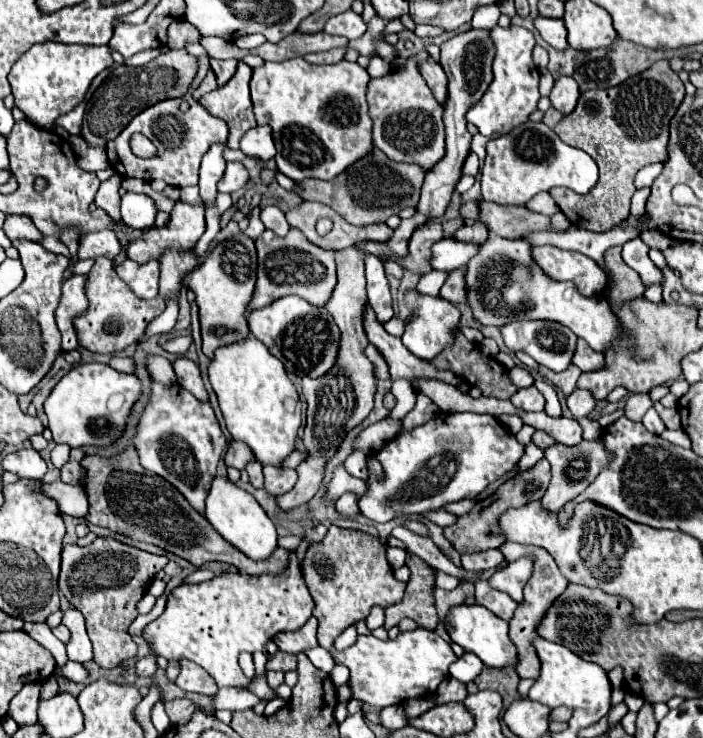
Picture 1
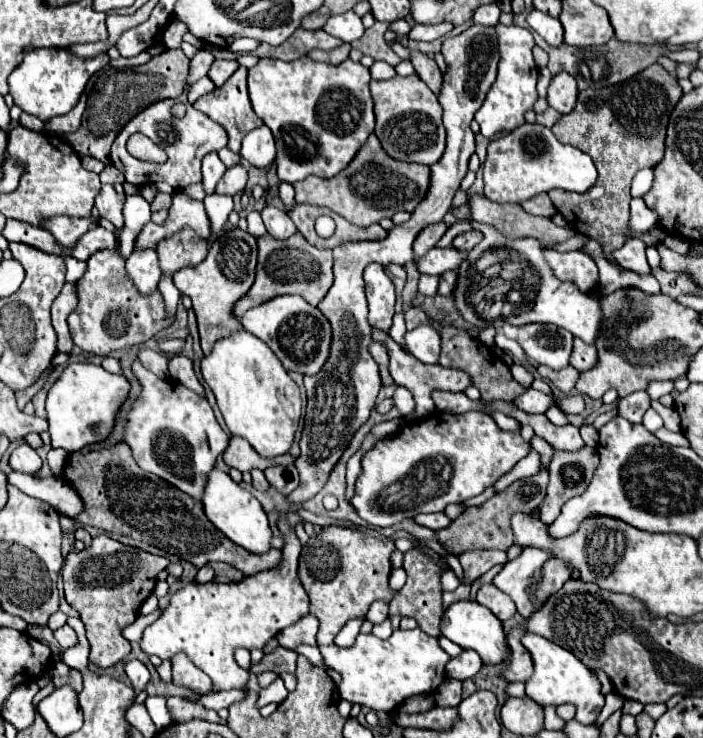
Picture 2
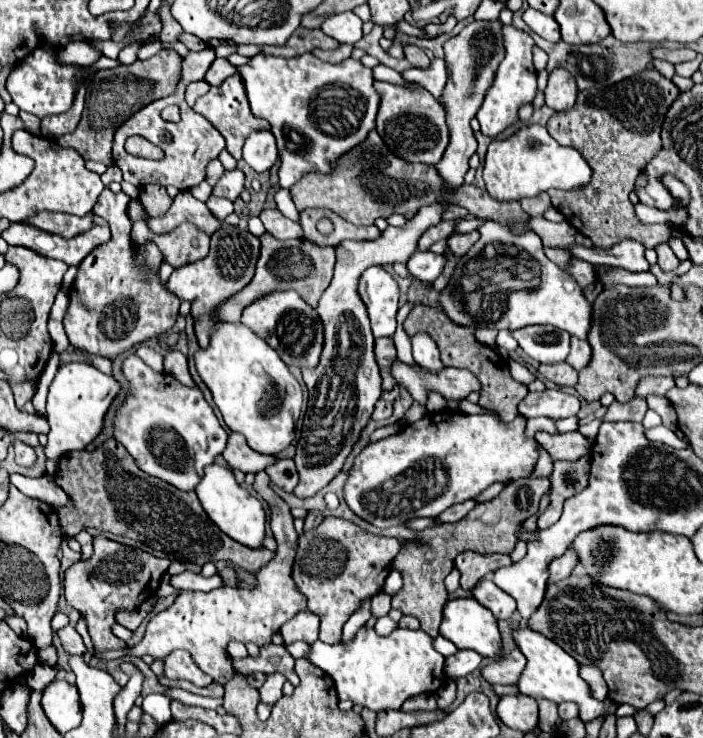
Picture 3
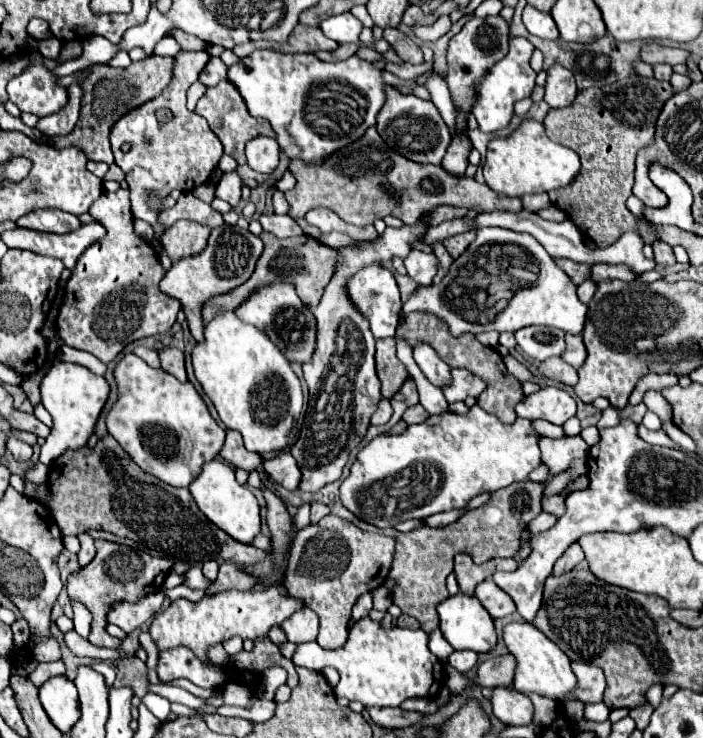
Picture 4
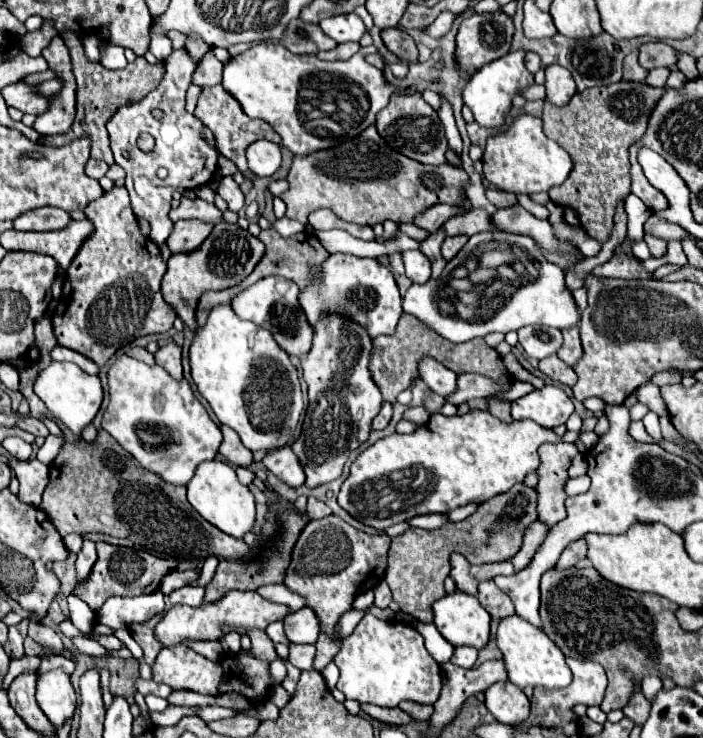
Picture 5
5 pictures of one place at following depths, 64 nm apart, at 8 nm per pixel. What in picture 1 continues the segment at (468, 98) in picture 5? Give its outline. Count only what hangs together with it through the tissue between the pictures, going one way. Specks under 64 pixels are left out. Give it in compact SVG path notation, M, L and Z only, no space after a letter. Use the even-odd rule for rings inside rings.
M494 26L490 32L490 40L496 46L496 58L492 64L494 80L484 92L484 96L478 102L474 102L466 112L466 120L474 124L478 132L484 136L508 134L512 128L524 124L530 118L530 114L538 110L538 100L540 100L540 90L538 90L540 72L532 62L532 48L536 44L532 32L520 26L510 26L510 28Z

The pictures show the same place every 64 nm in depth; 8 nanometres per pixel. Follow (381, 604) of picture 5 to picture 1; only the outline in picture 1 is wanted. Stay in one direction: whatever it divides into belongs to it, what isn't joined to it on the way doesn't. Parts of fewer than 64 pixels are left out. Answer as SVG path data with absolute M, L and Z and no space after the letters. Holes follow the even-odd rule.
M374 608L370 614L368 614L368 618L366 618L366 626L368 626L368 630L376 630L376 628L380 628L384 624L384 610L382 608Z

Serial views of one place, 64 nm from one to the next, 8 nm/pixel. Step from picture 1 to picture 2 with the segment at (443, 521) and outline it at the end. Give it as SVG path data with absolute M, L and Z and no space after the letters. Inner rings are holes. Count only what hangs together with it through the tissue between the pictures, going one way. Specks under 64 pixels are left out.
M432 512L432 514L420 514L420 516L416 516L416 522L422 524L422 526L440 530L440 528L446 528L450 524L450 518L446 518L444 512Z

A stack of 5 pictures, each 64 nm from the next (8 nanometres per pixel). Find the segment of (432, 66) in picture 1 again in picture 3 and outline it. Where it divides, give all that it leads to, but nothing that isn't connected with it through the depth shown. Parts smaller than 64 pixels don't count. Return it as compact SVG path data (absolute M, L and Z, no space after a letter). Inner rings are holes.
M404 46L404 54L406 54L406 60L408 60L412 66L420 68L420 70L430 68L430 64L432 64L430 58L424 54L424 50L418 48L418 46Z

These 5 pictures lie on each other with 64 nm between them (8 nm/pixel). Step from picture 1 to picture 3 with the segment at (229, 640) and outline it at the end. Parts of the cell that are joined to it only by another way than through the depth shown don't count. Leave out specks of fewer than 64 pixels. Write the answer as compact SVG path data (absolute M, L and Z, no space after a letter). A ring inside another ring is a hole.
M256 472L254 490L272 506L272 532L278 540L276 560L272 564L264 566L256 574L256 582L252 590L232 588L232 586L220 586L210 592L196 592L196 590L180 590L174 604L156 616L150 618L144 638L134 646L138 652L134 656L150 654L158 660L166 658L174 650L188 650L192 660L198 664L200 670L204 670L208 676L214 678L218 684L226 684L236 676L236 670L232 666L232 656L228 654L228 644L232 640L238 642L254 642L258 646L270 644L272 636L280 632L282 624L292 620L298 612L306 610L306 596L298 590L292 568L294 558L298 550L298 534L292 526L292 514L286 504L280 504L280 498L272 492L270 480L266 472Z

